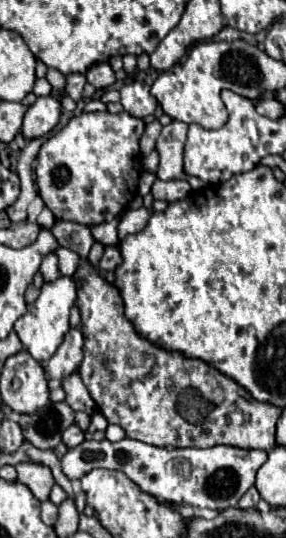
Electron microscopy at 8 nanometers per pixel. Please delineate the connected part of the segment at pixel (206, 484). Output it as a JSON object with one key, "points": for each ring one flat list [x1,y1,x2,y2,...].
{"points":[[86,439,68,449,62,457,62,471,70,481,82,479,92,469,110,469,126,473,142,491,168,503,188,503,194,507,228,509,236,507,238,499,254,485,256,471,266,463,268,453,262,449,240,449,230,445,214,445,206,449,166,449,148,445,136,439,122,439,112,443,108,439]]}

